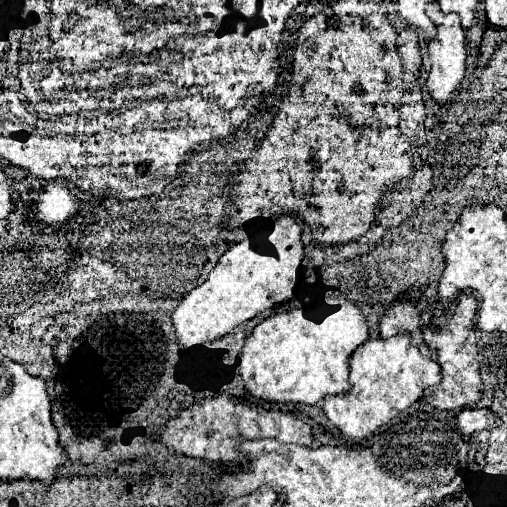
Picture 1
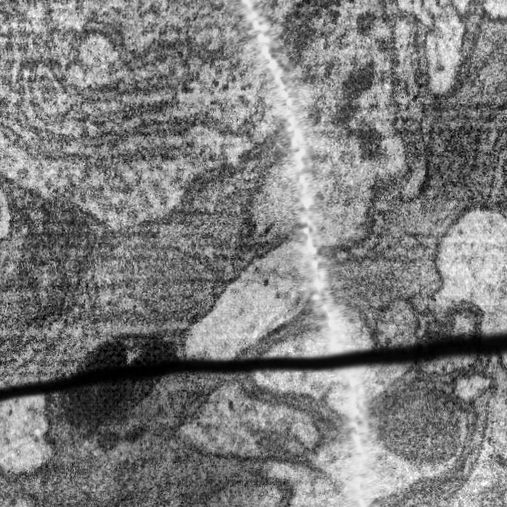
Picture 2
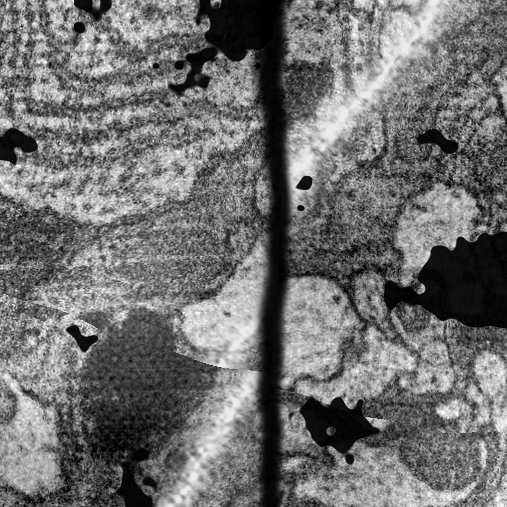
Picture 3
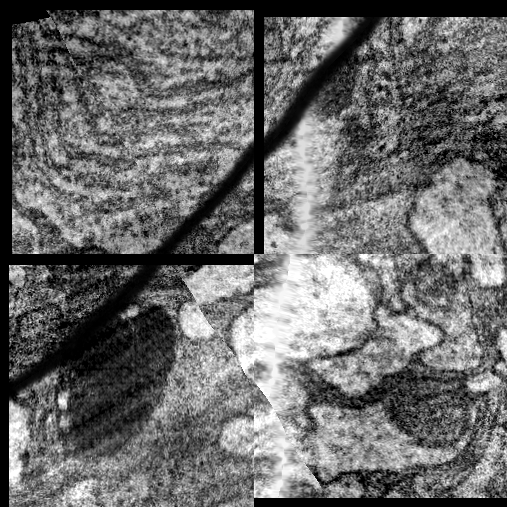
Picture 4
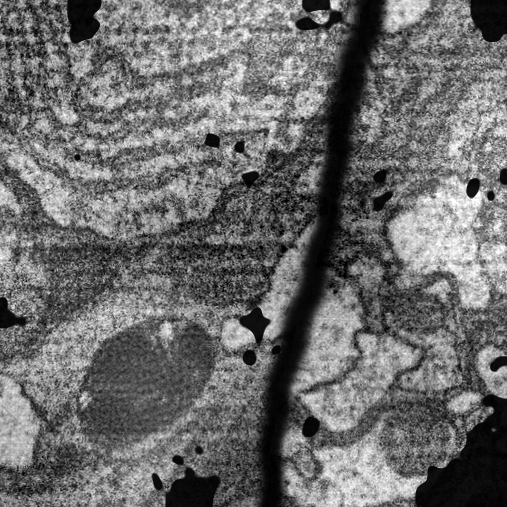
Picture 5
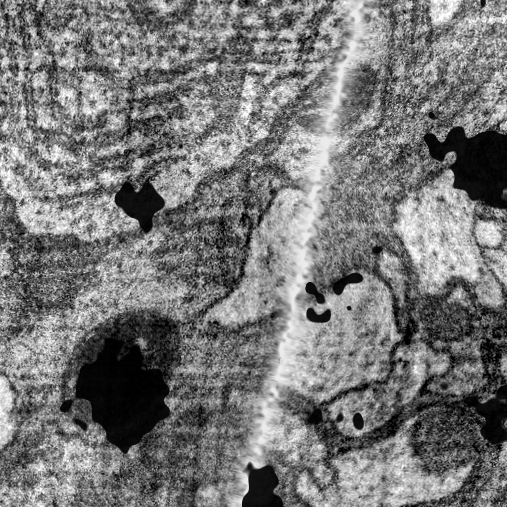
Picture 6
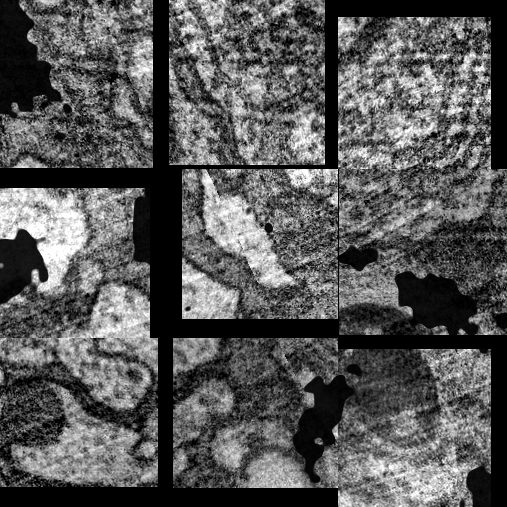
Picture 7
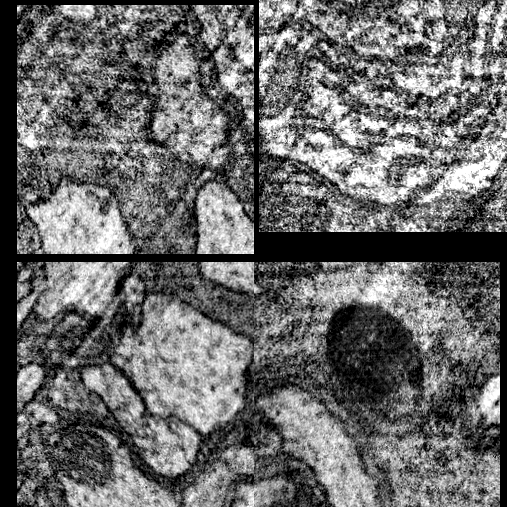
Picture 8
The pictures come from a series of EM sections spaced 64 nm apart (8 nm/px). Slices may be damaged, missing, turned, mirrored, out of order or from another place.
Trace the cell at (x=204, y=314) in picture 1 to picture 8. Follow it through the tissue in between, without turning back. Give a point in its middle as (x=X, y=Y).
(x=228, y=244)

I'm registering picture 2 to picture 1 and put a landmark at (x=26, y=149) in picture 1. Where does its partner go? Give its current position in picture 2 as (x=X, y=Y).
(x=29, y=164)

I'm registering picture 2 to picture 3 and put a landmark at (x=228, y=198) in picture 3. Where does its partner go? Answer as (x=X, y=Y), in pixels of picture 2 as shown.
(x=224, y=220)

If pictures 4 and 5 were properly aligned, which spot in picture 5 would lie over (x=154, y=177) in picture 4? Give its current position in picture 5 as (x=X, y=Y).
(x=161, y=173)

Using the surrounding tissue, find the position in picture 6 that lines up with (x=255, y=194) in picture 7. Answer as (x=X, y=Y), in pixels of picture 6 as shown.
(x=273, y=182)

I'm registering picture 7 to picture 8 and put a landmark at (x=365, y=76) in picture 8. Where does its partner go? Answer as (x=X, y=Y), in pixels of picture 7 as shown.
(x=347, y=144)

